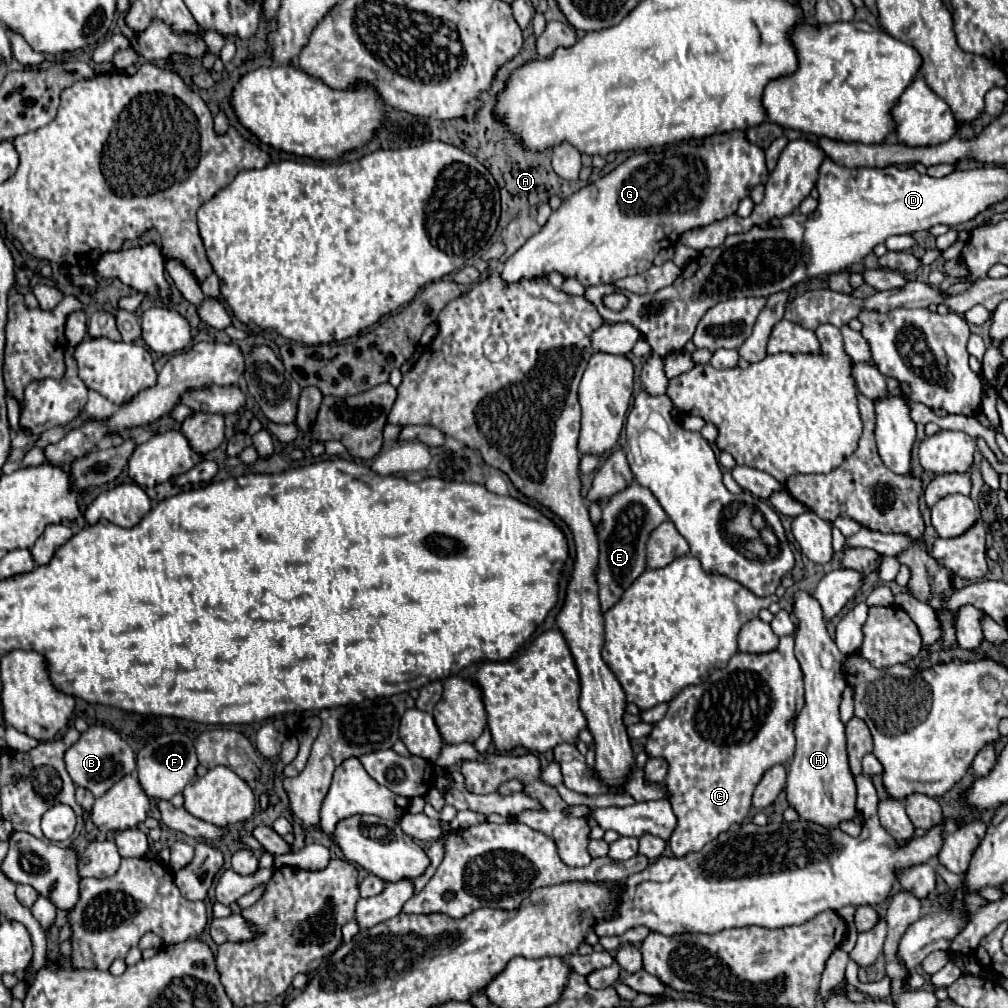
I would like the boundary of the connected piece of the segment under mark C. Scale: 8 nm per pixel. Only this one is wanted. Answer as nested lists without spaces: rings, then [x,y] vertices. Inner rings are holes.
[[[783,636],[779,646],[767,654],[735,652],[725,668],[715,670],[699,686],[687,686],[669,702],[667,714],[653,724],[645,752],[649,758],[663,758],[669,766],[665,788],[677,816],[677,828],[669,840],[675,856],[699,852],[707,842],[727,832],[731,824],[741,824],[747,818],[751,794],[761,776],[771,766],[787,764],[793,758],[795,736],[791,724],[799,708],[803,708],[803,674],[793,654],[793,636]]]

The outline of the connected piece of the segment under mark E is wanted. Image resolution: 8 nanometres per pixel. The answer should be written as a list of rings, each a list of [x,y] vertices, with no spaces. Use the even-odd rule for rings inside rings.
[[[633,482],[623,492],[615,494],[603,506],[603,526],[599,530],[599,570],[597,570],[597,584],[599,584],[599,600],[601,610],[605,612],[619,600],[619,596],[631,586],[631,582],[645,572],[645,544],[649,534],[667,520],[665,510],[651,494],[649,488],[639,486]]]

